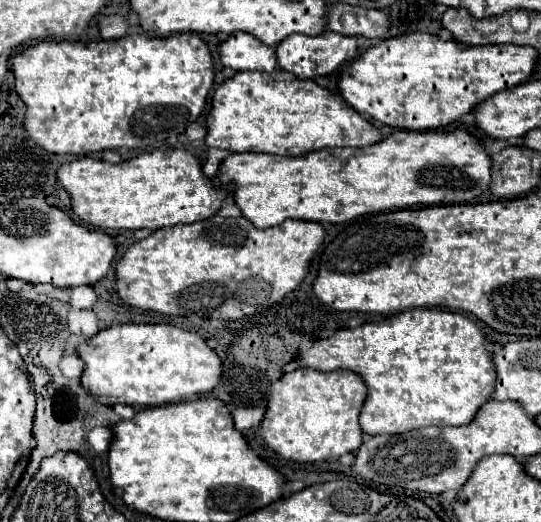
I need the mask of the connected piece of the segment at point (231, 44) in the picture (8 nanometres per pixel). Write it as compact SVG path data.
M233 33L221 47L219 57L225 67L235 71L265 71L271 73L277 67L277 55L273 47L261 45L251 33Z

